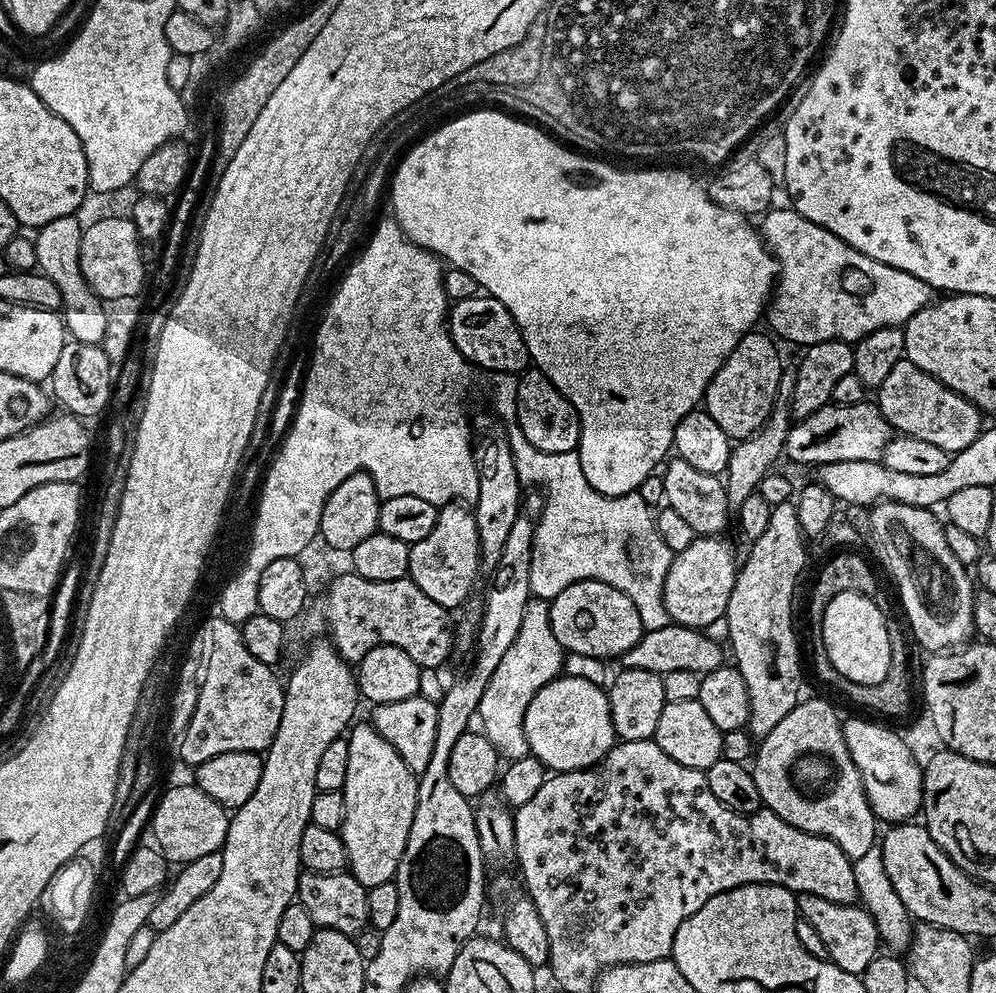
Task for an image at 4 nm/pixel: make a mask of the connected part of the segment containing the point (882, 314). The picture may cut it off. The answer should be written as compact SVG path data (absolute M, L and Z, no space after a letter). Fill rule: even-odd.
M791 206L773 207L763 213L758 231L776 258L778 279L768 301L766 324L792 344L807 346L831 340L855 342L874 330L907 324L918 310L934 299L934 289L922 278L874 262L842 238L802 218Z

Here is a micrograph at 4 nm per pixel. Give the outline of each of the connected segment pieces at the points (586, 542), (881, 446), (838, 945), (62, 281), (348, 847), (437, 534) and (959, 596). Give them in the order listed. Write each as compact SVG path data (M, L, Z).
M579 451L563 452L562 454L543 453L544 460L544 485L542 491L544 494L544 515L542 522L536 526L536 537L532 543L532 557L530 558L530 593L533 597L529 599L526 610L522 614L522 624L518 626L518 636L514 638L514 642L510 642L510 648L506 650L506 654L502 654L502 660L498 662L498 668L494 670L494 674L490 674L490 682L486 686L486 690L482 694L482 702L480 703L480 711L478 713L478 724L484 735L492 737L492 745L496 748L496 753L505 761L513 761L522 759L523 756L529 755L528 743L526 742L526 734L524 733L524 715L526 714L526 706L530 706L530 702L534 698L534 694L538 694L538 690L542 690L542 686L546 686L561 675L566 659L564 647L558 642L558 638L554 638L554 630L550 626L550 614L548 613L548 604L558 594L562 594L562 590L566 590L566 586L570 586L574 582L582 582L583 580L597 580L598 582L606 582L606 586L614 586L614 590L622 590L622 594L626 594L626 598L630 598L630 602L634 602L634 606L638 610L638 618L642 618L642 626L646 630L658 630L662 626L670 623L666 614L666 606L662 598L662 590L666 582L666 570L670 570L670 562L672 561L673 552L670 546L666 546L666 542L662 542L662 536L658 534L656 529L656 517L653 509L646 502L642 502L639 491L630 494L622 494L621 496L607 496L598 490L594 490L594 486L590 486L590 482L586 482L586 474L582 474L582 462L580 461Z
M865 402L854 406L828 403L822 410L814 410L806 418L796 420L786 434L784 456L796 464L819 466L830 462L870 462L880 460L894 429L875 403Z
M799 893L796 896L797 913L822 937L826 946L826 954L832 963L836 964L846 974L863 977L866 966L878 955L882 948L880 931L874 918L859 903L839 904L826 902L826 898L818 898L818 894Z
M76 216L54 218L54 222L46 222L35 233L36 242L36 268L54 286L58 286L58 294L62 294L62 319L67 335L78 342L103 345L106 334L105 301L97 296L96 292L86 282L80 266L80 251L84 228L79 224Z
M353 723L346 736L350 750L342 789L346 818L339 834L348 859L347 871L361 886L369 889L392 880L398 862L402 862L402 850L406 850L410 838L410 822L414 822L418 776L371 723L360 723Z
M460 502L443 505L436 513L434 530L430 530L422 542L410 547L407 579L414 581L426 598L434 598L434 602L444 608L455 610L471 594L476 575L481 575L481 572L475 515Z
M889 500L871 505L869 512L880 560L900 591L900 604L917 642L932 654L967 645L974 636L974 580L969 569L946 546L941 521L936 521L937 513Z

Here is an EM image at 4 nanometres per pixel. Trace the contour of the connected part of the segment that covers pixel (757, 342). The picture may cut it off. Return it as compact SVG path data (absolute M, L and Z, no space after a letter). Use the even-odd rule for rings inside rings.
M760 330L747 332L704 391L703 411L708 412L710 418L714 418L714 422L718 422L718 426L722 426L730 437L754 435L772 413L772 405L778 399L782 371L780 352L771 340L773 337L768 336L763 336Z

